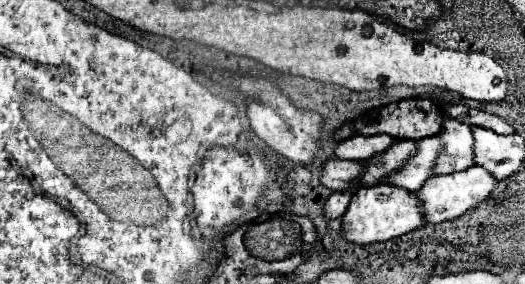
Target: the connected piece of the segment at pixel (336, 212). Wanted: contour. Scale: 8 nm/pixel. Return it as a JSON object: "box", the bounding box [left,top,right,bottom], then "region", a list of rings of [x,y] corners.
{"box":[323,190,353,220],"region":[[[341,190],[341,192],[331,192],[325,200],[325,206],[323,206],[323,214],[329,218],[329,220],[335,220],[335,218],[341,218],[347,210],[347,204],[351,200],[353,192],[349,190]]]}

